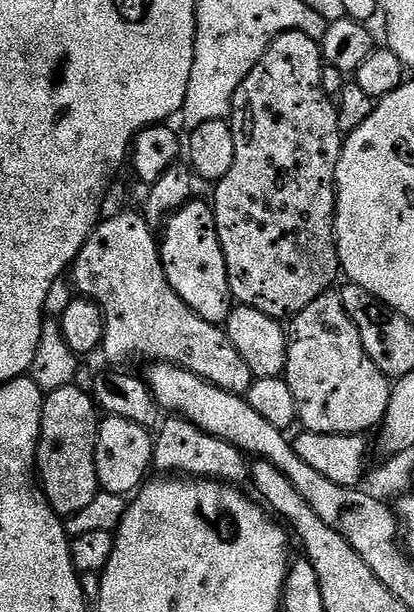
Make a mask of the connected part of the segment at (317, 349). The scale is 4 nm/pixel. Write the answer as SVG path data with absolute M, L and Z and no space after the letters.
M338 292L317 296L309 308L290 319L285 377L299 409L298 421L303 430L366 435L387 415L392 383L369 360L365 344L361 344L361 332L349 320Z

